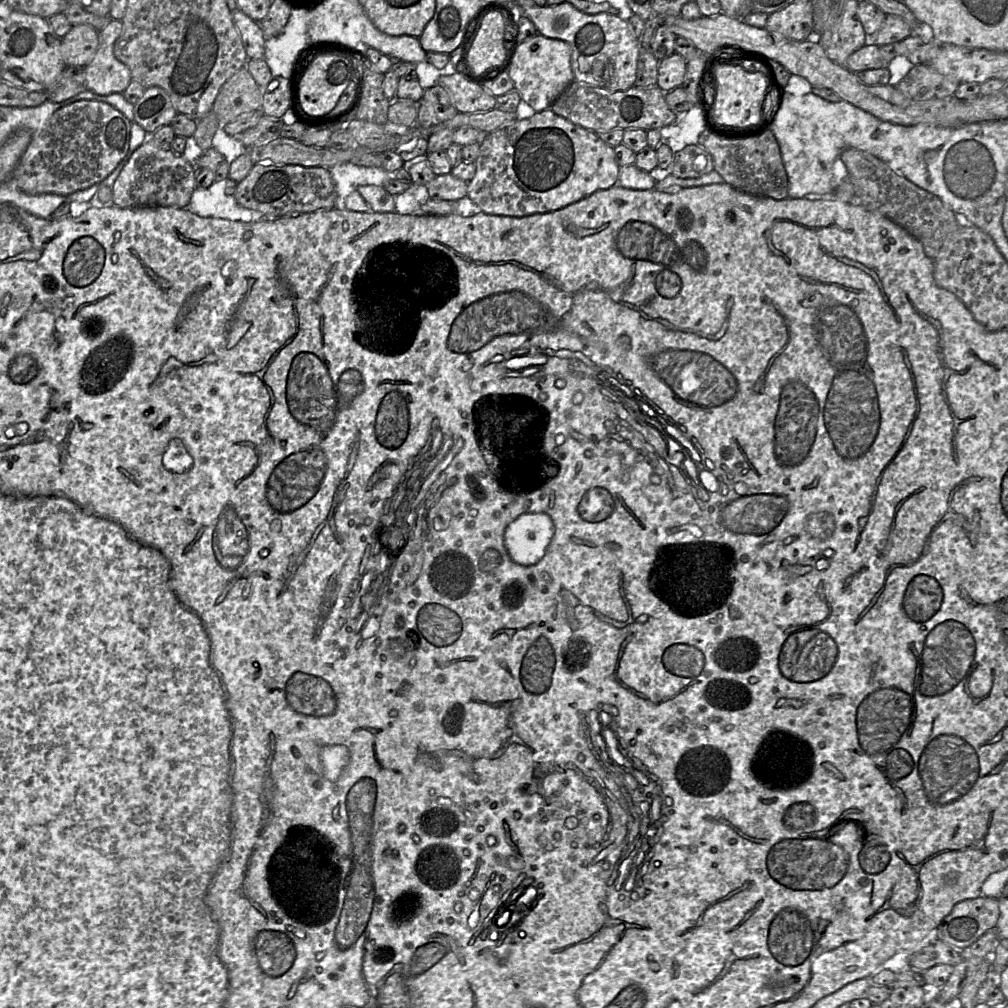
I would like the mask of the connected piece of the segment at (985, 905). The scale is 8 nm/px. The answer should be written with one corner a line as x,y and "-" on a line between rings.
979,896
957,903
935,930
934,937
961,951
990,930
1000,917
997,898

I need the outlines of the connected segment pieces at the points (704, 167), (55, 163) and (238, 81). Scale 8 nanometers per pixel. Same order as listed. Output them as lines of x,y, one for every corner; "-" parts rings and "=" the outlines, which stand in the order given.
698,144
673,153
669,173
679,178
698,178
714,170
710,153
=
81,100
57,110
32,139
11,179
27,194
68,196
104,180
129,149
131,122
109,104
=
244,66
223,84
212,111
225,125
243,114
261,110
261,106
262,89

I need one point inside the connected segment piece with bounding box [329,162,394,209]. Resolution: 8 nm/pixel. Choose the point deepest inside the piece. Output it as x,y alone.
347,177

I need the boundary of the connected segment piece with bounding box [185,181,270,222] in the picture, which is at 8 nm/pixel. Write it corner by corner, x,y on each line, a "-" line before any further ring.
215,181
209,188
196,187
185,208
201,217
242,222
266,221
266,216
270,216
243,207
234,195
225,194
225,181

